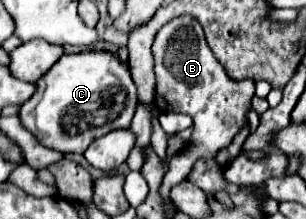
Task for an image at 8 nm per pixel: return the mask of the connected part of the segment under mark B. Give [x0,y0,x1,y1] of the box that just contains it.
[152,16,254,203]

